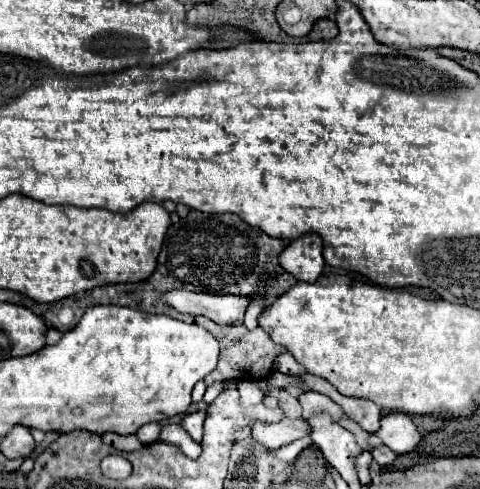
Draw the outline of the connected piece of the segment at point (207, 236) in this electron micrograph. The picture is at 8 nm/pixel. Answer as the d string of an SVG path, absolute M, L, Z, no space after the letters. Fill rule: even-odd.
M191 211L185 219L181 219L179 223L171 225L167 235L165 235L165 241L163 241L163 249L159 253L159 261L157 261L157 269L153 271L153 275L147 279L147 281L141 281L141 283L111 283L111 285L99 285L99 287L93 287L89 291L83 291L79 295L73 295L73 297L67 297L57 303L35 303L33 299L29 297L21 297L19 303L23 307L31 307L33 313L37 313L47 327L53 327L53 329L59 329L59 331L67 331L67 329L73 329L71 325L75 325L79 321L79 317L83 315L83 309L87 305L95 305L95 303L117 303L117 305L125 305L125 307L135 307L135 309L143 309L143 311L149 311L149 313L165 313L165 315L171 315L171 317L177 317L177 319L183 319L187 323L191 323L191 315L181 315L181 313L175 313L173 309L167 309L163 303L159 303L159 293L163 289L189 289L189 291L201 291L201 293L213 293L213 295L223 295L223 293L231 293L231 295L241 295L241 297L247 297L249 301L259 301L263 303L265 307L269 307L273 301L277 301L285 291L289 291L297 279L291 275L291 273L285 273L285 269L279 265L279 255L281 251L285 249L285 241L281 239L273 239L269 235L265 235L263 231L255 229L255 227L249 227L245 221L241 221L237 215L233 213L223 213L223 215L207 215L207 213L201 213L201 211ZM61 309L69 309L73 313L73 319L71 319L71 325L61 325Z

